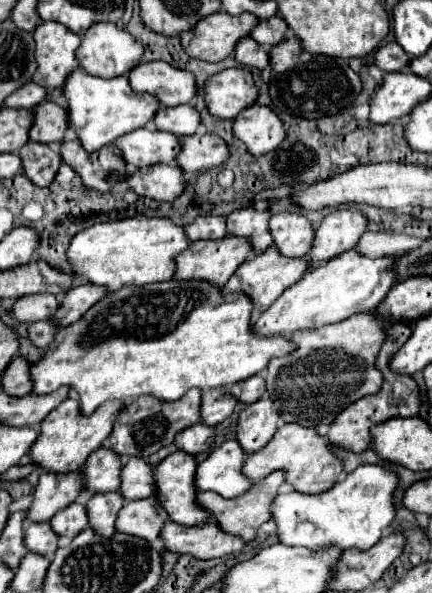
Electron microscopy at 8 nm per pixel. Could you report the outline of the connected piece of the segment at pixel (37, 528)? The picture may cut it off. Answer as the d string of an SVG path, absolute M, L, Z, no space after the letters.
M27 523L25 525L25 545L31 553L53 557L59 549L59 537L49 523Z

